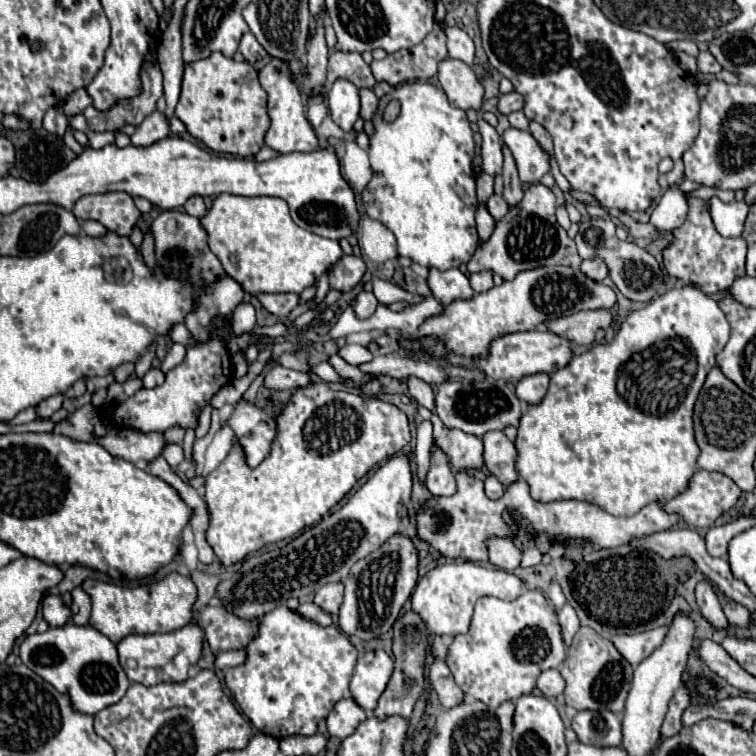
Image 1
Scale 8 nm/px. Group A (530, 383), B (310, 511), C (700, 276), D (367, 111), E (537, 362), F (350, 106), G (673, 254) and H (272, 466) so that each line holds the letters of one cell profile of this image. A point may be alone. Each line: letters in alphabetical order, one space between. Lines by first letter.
A
B H
C G
D
E
F

